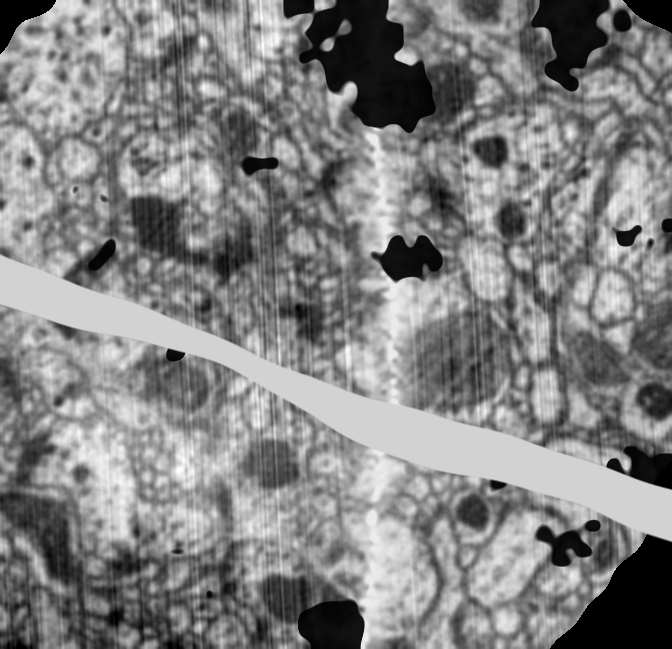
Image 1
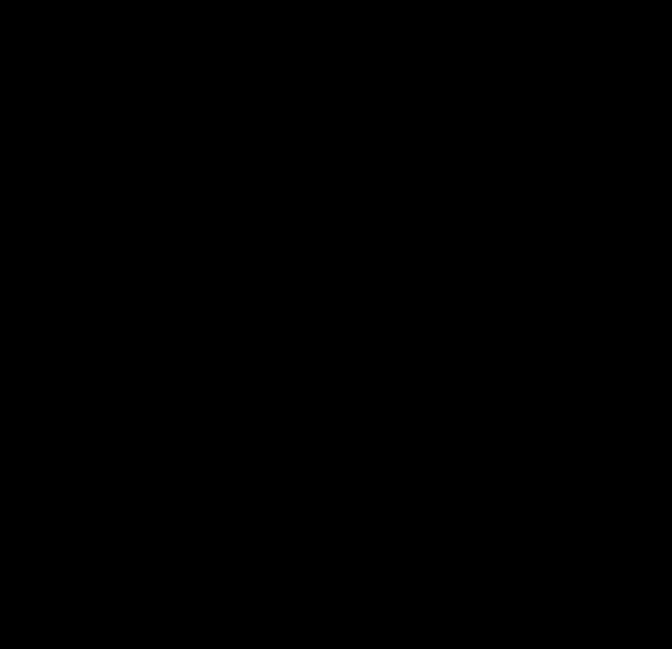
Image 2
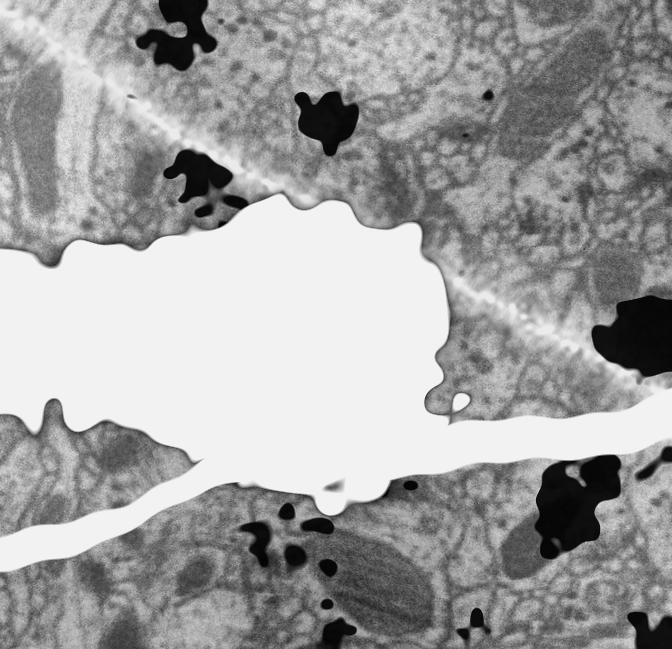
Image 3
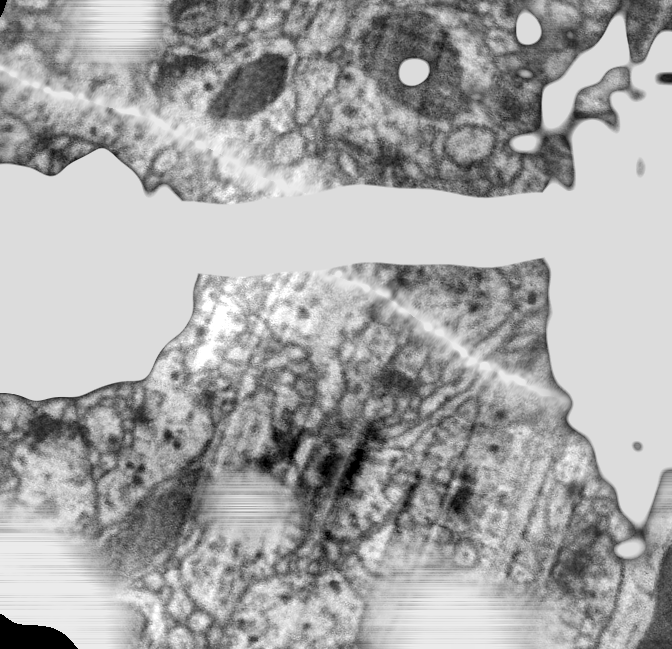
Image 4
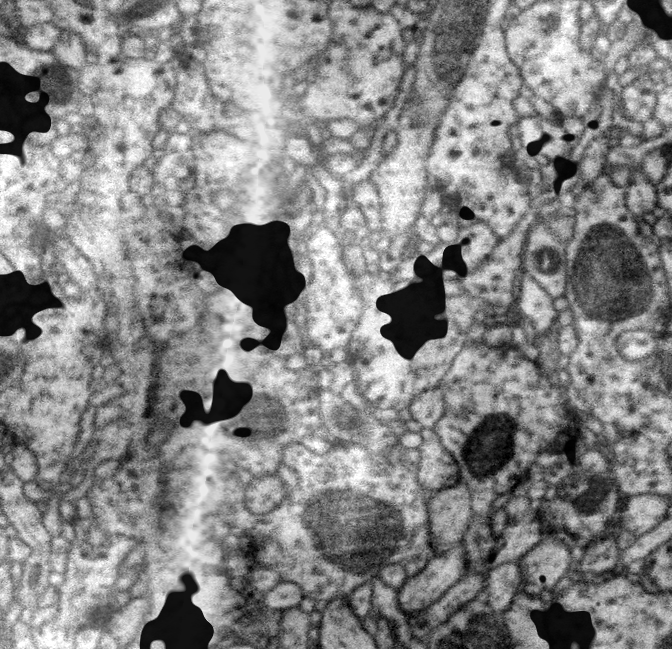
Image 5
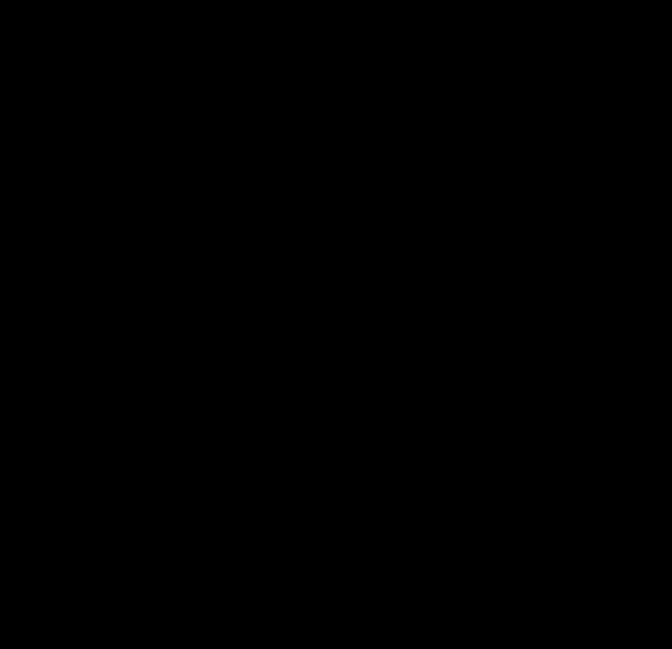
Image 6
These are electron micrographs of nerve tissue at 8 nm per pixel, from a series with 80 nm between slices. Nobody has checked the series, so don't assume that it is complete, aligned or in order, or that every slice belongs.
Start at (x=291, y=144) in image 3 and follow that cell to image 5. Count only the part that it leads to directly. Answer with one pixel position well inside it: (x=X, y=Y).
(x=164, y=173)

